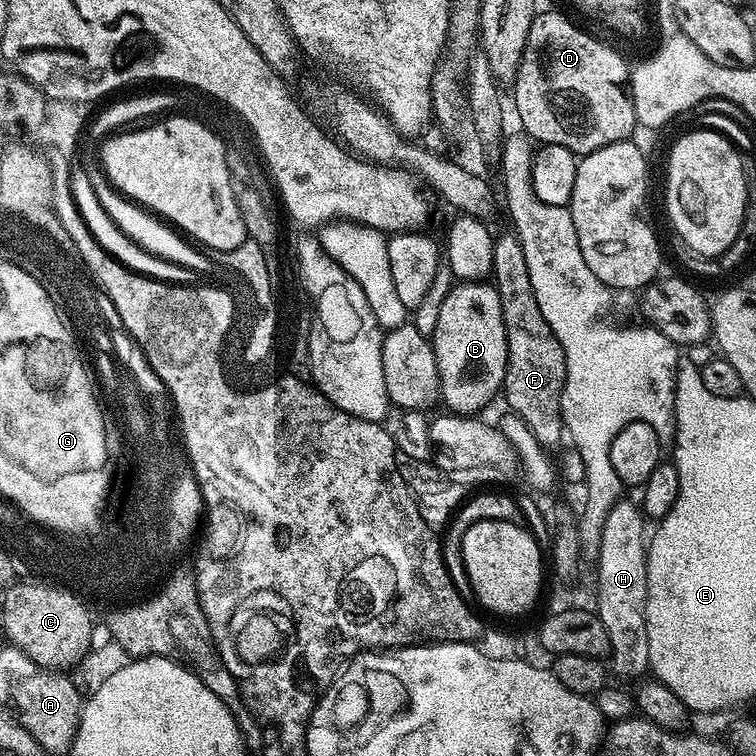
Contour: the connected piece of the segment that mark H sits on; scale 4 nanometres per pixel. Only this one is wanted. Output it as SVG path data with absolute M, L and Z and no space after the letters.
M621 498L607 515L602 528L600 555L594 560L596 564L596 605L594 608L599 613L600 621L606 626L607 636L610 637L611 675L613 677L616 675L620 680L640 682L650 672L650 642L646 638L646 622L644 621L644 611L648 601L648 549L646 532L644 536L645 517L633 501L632 504L628 498Z

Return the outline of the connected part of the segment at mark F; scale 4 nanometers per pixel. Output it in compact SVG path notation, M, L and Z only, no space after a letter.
M507 230L494 239L494 262L492 263L491 279L498 298L502 302L502 318L506 326L506 374L502 396L508 399L507 407L526 422L526 426L533 431L538 442L543 446L556 444L565 435L564 419L560 413L560 403L564 393L564 379L566 378L566 354L562 342L550 330L550 322L542 318L542 310L538 310L538 298L534 298L534 286L530 286L530 270L526 270L526 254L522 254L522 242L516 237L515 231Z

